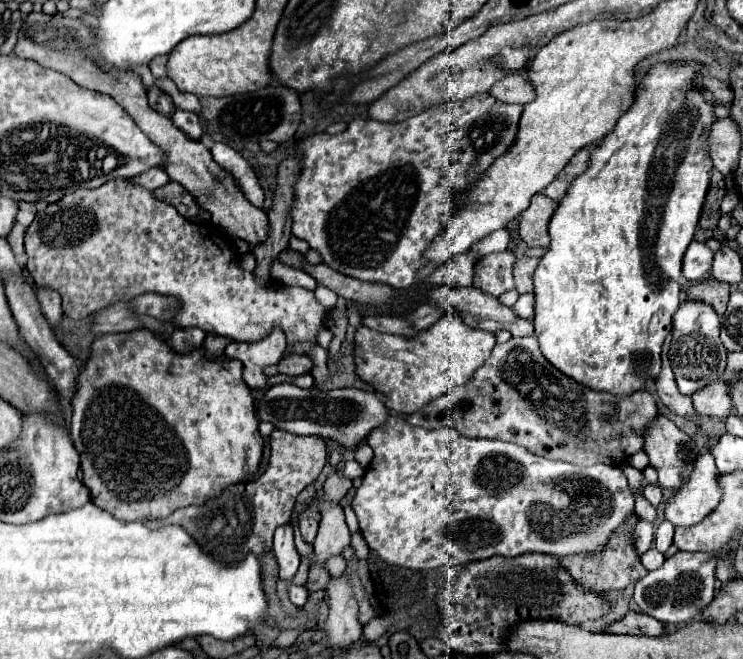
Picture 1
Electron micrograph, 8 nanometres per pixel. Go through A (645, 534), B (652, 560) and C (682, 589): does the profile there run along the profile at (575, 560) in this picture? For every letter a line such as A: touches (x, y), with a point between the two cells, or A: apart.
A: touches (633, 537)
B: touches (642, 563)
C: touches (642, 577)

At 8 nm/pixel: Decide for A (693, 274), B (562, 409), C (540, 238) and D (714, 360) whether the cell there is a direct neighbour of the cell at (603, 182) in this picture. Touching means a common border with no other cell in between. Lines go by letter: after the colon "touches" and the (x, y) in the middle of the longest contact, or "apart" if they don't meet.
A: touches (683, 257)
B: touches (561, 371)
C: touches (548, 225)
D: touches (672, 317)

